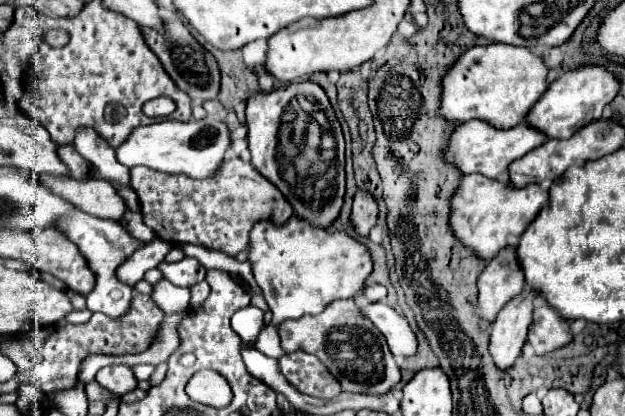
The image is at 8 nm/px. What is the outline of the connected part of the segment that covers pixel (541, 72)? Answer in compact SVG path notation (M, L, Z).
M489 43L485 47L475 45L475 47L467 49L465 53L461 53L453 61L453 65L445 73L445 77L441 79L441 105L439 105L437 115L445 123L465 123L471 119L481 119L497 129L511 129L523 121L525 113L545 93L545 89L547 89L545 79L547 79L547 67L545 67L543 59L533 55L527 47L515 47L515 45L507 45L507 43Z

